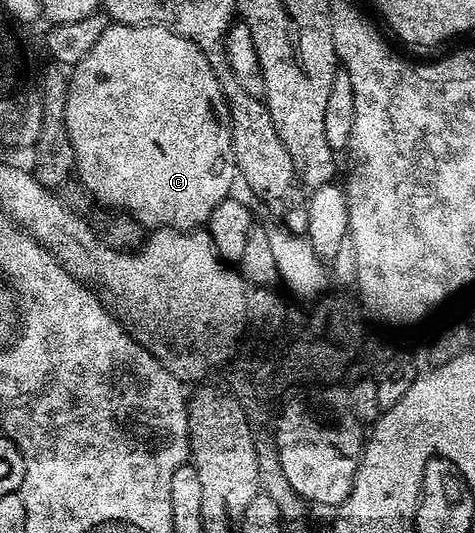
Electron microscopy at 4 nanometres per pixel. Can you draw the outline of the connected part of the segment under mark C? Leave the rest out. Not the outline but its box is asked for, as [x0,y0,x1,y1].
[65,24,237,230]

